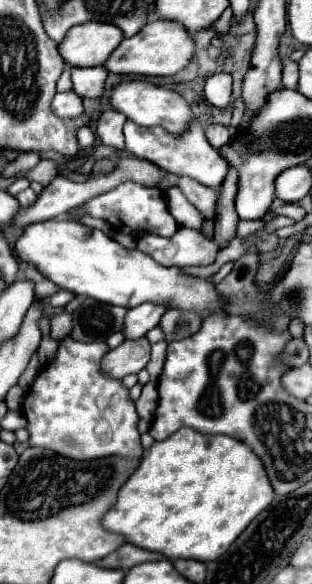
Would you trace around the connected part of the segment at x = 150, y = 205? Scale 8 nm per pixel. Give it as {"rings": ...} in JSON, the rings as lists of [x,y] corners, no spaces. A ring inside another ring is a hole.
{"rings":[[[122,183],[120,187],[116,187],[116,191],[98,195],[96,199],[90,199],[88,203],[76,207],[70,211],[72,217],[82,217],[82,215],[90,215],[96,219],[104,219],[108,221],[116,231],[122,231],[134,239],[140,239],[146,233],[154,233],[160,237],[172,237],[178,229],[176,219],[170,215],[168,205],[164,203],[166,195],[160,189],[152,189],[152,187],[140,187],[138,183]]]}

